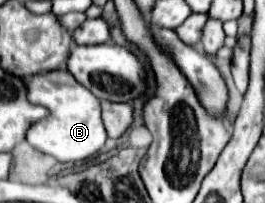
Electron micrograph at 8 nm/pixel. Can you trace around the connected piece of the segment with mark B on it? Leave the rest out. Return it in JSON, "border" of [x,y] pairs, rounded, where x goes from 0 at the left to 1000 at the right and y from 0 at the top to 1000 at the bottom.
{"border":[[[215,340],[192,360],[147,360],[117,399],[102,399],[109,498],[132,517],[162,517],[192,547],[177,586],[155,586],[102,645],[102,704],[125,714],[140,744],[208,773],[230,803],[283,803],[328,793],[336,773],[366,764],[396,695],[404,645],[381,586],[381,498],[328,448],[253,340]]]}

